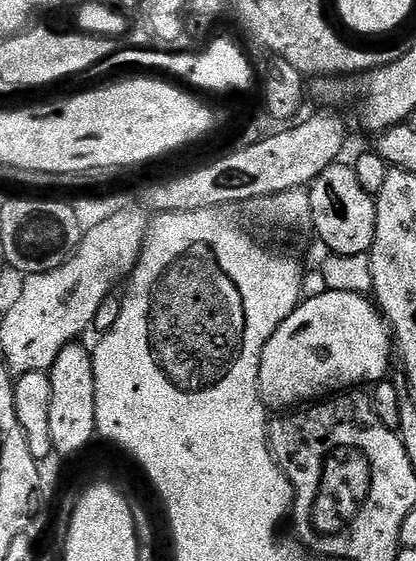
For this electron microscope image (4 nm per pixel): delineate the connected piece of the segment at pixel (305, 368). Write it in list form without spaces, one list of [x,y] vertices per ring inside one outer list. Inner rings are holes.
[[[322,289],[321,294],[317,294],[314,298],[306,297],[295,308],[295,312],[291,312],[291,316],[287,316],[287,320],[283,320],[279,324],[279,328],[275,332],[275,336],[271,336],[271,340],[267,340],[267,348],[263,348],[263,356],[261,357],[261,367],[259,368],[259,388],[261,389],[261,399],[263,404],[273,412],[289,412],[294,408],[304,407],[306,404],[312,403],[314,400],[324,399],[326,396],[336,395],[338,392],[348,391],[350,388],[361,388],[364,382],[368,384],[376,384],[390,373],[389,361],[395,358],[395,339],[390,331],[389,323],[385,321],[385,315],[377,309],[376,305],[366,295],[355,294],[353,292],[335,292],[334,290]]]

